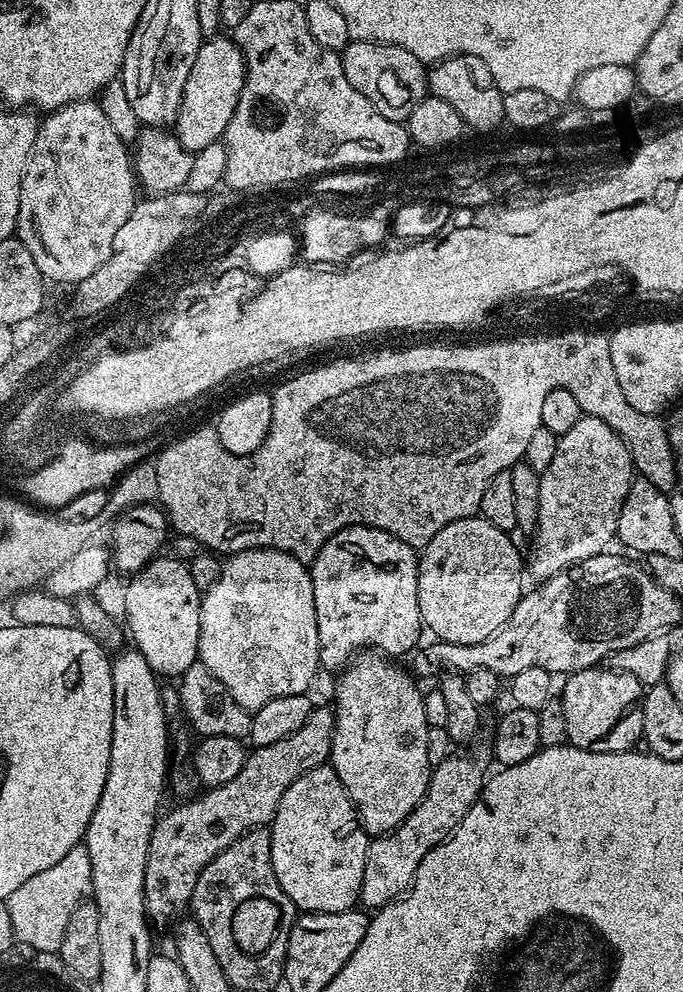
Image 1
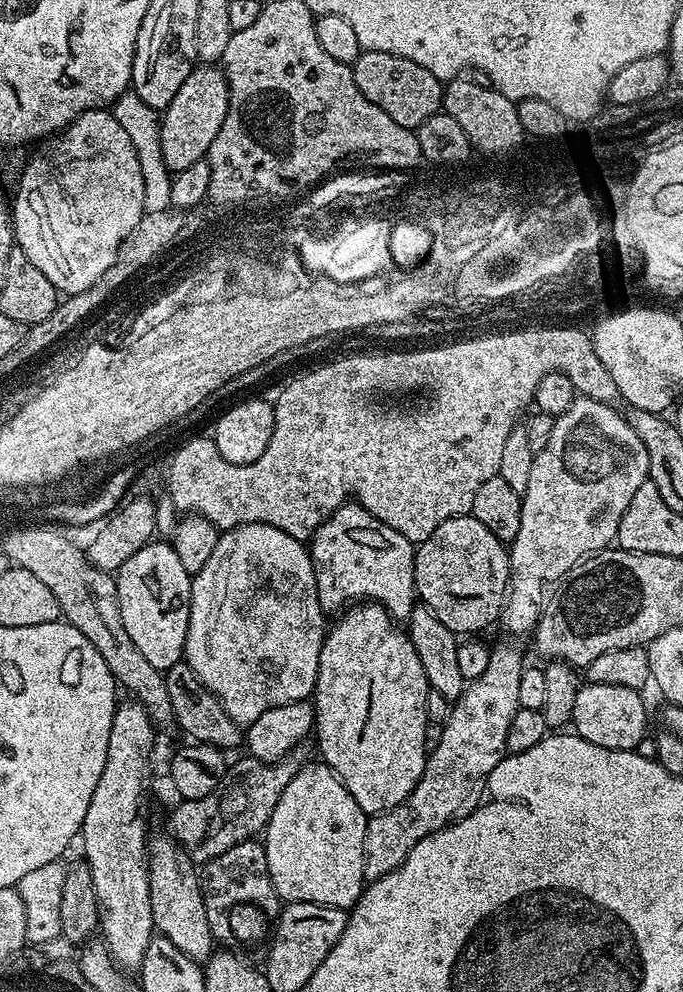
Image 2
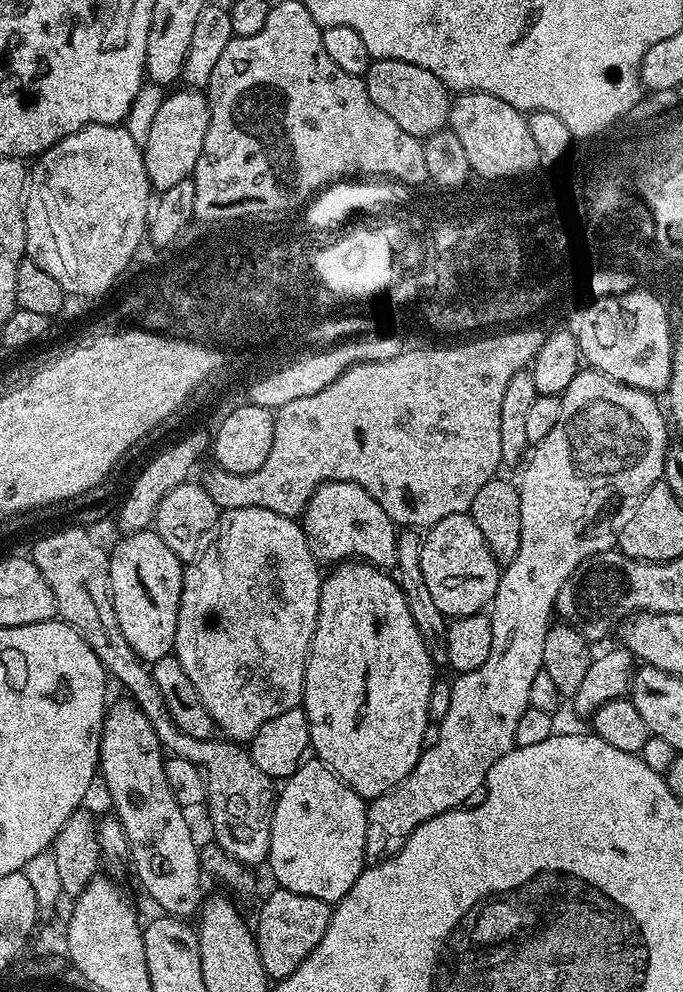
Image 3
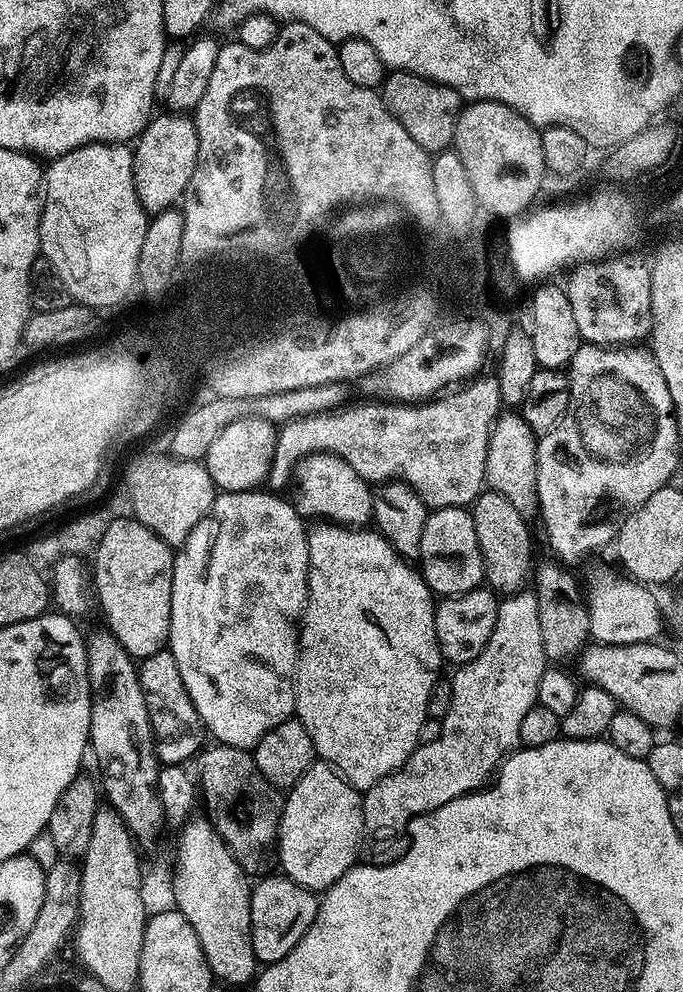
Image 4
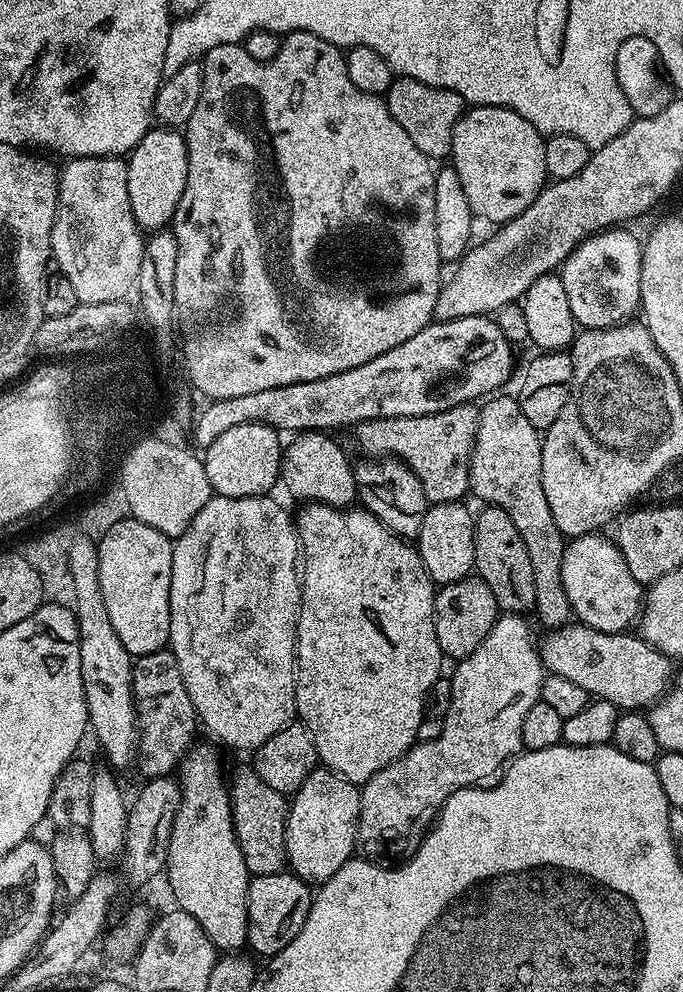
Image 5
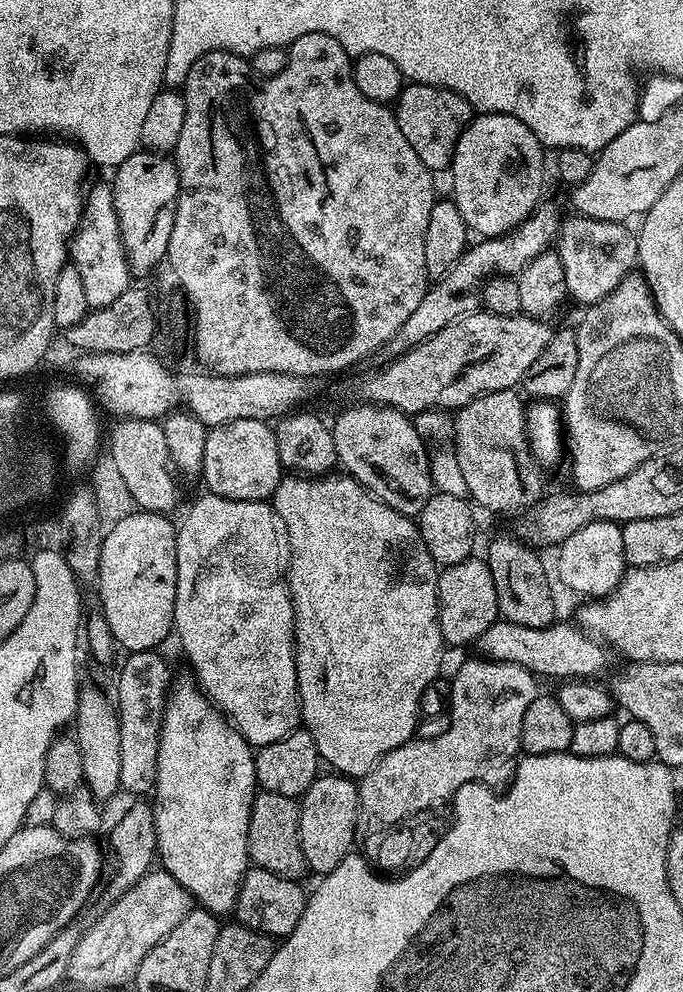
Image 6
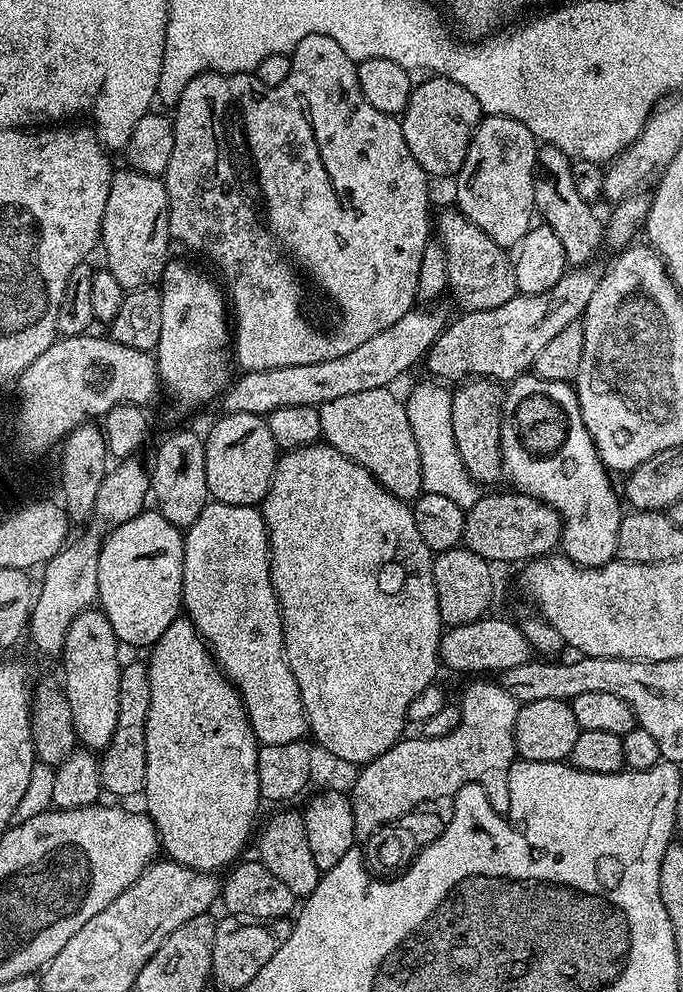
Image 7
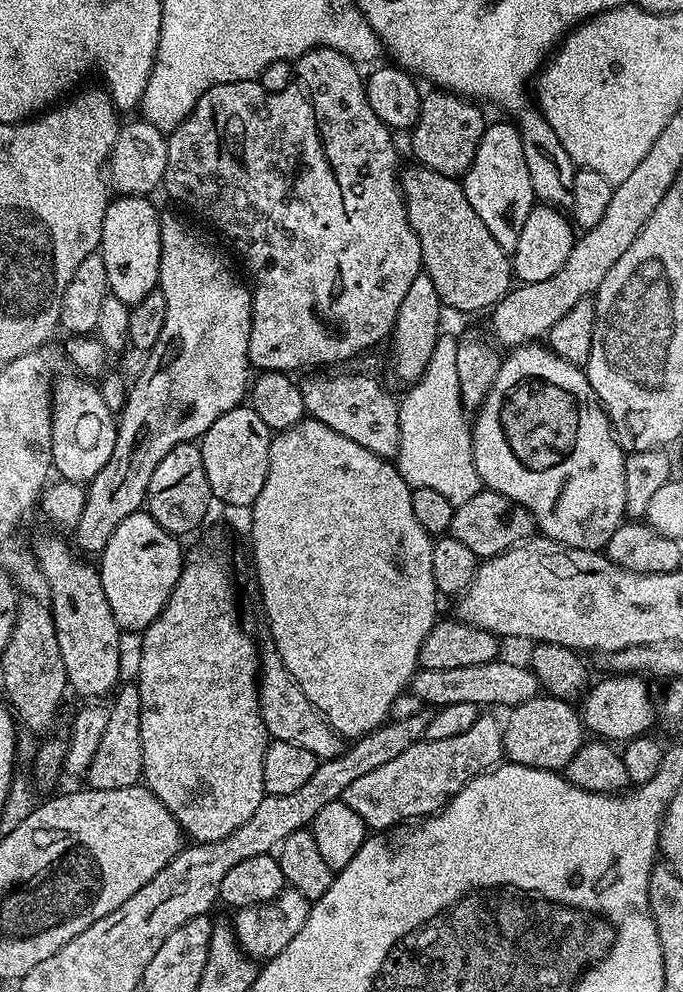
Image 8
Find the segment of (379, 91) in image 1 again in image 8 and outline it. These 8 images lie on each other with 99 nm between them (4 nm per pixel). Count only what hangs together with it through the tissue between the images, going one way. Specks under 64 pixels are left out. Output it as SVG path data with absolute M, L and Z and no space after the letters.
M432 90L429 96L427 93L420 101L418 122L410 130L415 163L438 174L463 178L474 162L474 156L478 154L486 127L484 112L480 108L483 107L479 103L447 90Z

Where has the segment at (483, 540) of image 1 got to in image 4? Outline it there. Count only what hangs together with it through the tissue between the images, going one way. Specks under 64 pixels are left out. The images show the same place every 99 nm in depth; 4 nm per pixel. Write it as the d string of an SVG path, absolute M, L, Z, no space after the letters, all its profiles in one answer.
M467 507L429 511L422 530L418 571L437 597L462 596L485 583L484 559L474 530L474 518Z

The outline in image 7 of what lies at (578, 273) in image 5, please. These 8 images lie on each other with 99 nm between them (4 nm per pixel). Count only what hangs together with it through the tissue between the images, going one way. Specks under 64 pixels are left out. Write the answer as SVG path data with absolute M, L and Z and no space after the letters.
M553 144L543 145L538 152L538 164L541 169L552 175L552 180L537 179L534 186L534 202L539 219L558 234L562 241L562 250L566 250L569 265L589 265L598 244L603 243L604 224L596 217L596 212L589 201L578 198L578 189L574 187L574 174L572 173L572 160L562 150Z

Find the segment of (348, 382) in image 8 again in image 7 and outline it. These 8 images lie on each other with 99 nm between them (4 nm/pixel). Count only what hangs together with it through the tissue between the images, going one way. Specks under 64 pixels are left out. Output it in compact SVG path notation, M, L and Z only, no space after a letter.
M391 387L361 390L359 394L345 394L342 398L334 398L334 402L319 405L320 435L323 443L346 454L346 458L366 469L381 486L390 490L390 494L405 502L412 502L423 489L422 463L414 433L410 428L405 401L396 397L392 391Z

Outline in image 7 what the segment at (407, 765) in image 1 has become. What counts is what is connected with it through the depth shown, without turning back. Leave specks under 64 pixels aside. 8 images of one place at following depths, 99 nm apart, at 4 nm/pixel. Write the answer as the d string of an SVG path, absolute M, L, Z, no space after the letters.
M323 442L308 444L305 448L293 448L277 459L272 485L264 499L262 511L268 527L268 548L272 551L272 585L280 603L284 627L284 657L302 694L302 706L308 716L311 739L316 739L334 759L341 760L344 764L369 764L371 760L395 746L405 735L410 702L414 702L416 695L437 679L436 668L441 667L442 621L438 594L434 586L434 554L426 546L426 542L422 542L418 526L414 526L411 507L390 494L390 490L381 486L362 466L346 458L346 454Z

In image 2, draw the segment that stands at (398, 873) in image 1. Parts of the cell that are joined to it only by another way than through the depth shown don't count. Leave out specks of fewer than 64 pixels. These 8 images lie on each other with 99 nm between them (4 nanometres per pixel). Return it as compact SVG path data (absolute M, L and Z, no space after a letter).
M492 648L490 662L486 665L486 671L482 673L482 678L471 681L465 687L460 699L452 704L452 712L448 715L442 730L442 742L438 742L438 747L428 753L428 761L422 770L422 778L418 778L418 786L398 806L394 806L389 812L379 812L377 816L371 817L364 839L364 879L371 882L390 874L402 863L404 859L430 834L448 827L457 819L460 807L472 796L472 791L476 787L483 785L487 781L488 775L498 766L498 762L503 760L508 747L506 746L506 733L510 731L510 722L514 719L514 714L521 708L518 702L518 686L521 685L522 674L526 667L526 661L520 657L520 652L516 648Z

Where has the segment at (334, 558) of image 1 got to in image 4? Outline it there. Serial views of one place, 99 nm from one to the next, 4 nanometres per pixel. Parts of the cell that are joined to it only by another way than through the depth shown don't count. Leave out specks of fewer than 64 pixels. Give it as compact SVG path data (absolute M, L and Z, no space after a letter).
M325 452L305 457L294 473L296 496L294 503L298 515L308 522L327 522L329 525L364 526L374 516L374 492L368 481L363 480L342 458Z

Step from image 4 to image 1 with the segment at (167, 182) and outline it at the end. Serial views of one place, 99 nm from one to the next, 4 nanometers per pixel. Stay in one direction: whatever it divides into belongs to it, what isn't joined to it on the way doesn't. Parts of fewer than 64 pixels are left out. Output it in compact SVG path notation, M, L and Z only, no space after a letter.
M217 34L205 39L194 58L194 66L190 66L190 75L186 77L186 90L182 90L182 106L178 110L178 118L174 125L175 143L181 144L186 151L195 154L206 146L217 143L223 137L226 126L230 126L230 118L234 118L234 106L238 106L238 98L244 85L244 55L235 39Z

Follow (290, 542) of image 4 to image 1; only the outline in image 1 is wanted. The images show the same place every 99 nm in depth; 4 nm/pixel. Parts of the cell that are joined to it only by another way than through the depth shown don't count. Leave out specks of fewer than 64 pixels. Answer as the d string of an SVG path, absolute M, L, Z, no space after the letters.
M250 548L245 552L233 552L223 561L223 568L217 581L212 586L202 592L200 597L200 637L198 638L198 650L200 651L199 663L206 666L206 670L210 670L210 674L214 674L214 678L218 678L218 682L222 682L222 686L226 686L226 690L230 690L230 695L234 697L234 702L238 702L238 706L242 706L248 712L256 712L262 706L266 706L266 702L274 702L274 698L287 698L289 694L305 694L309 691L308 687L316 680L316 672L321 671L320 667L320 643L318 642L318 618L314 610L314 586L312 585L312 574L309 565L302 563L298 558L294 558L290 554L286 554L277 548Z

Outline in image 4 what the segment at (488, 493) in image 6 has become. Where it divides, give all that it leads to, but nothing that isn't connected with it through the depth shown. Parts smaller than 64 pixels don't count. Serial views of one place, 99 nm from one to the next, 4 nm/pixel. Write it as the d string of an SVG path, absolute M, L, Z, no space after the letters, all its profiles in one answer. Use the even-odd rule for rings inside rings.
M501 414L496 417L496 425L492 430L492 438L488 444L488 474L486 484L489 489L510 502L524 515L532 518L537 515L536 506L536 446L538 438L526 426L521 415ZM557 563L544 565L535 571L536 585L534 591L538 598L538 626L542 626L542 650L548 662L575 661L590 643L590 618L585 595L580 594L576 580L571 571L565 570Z

